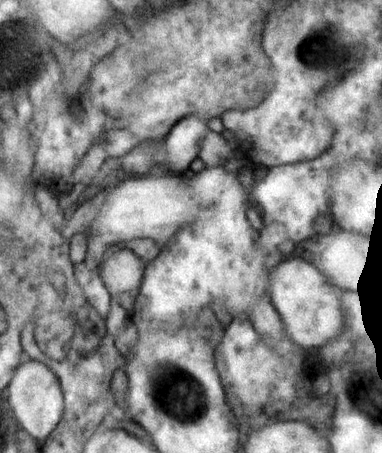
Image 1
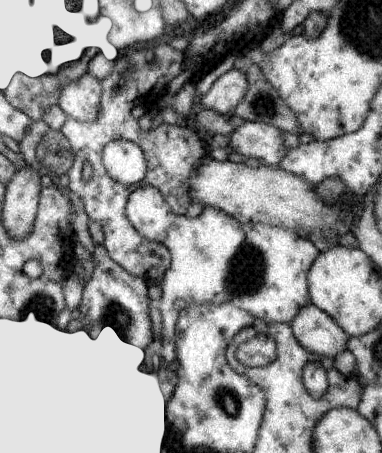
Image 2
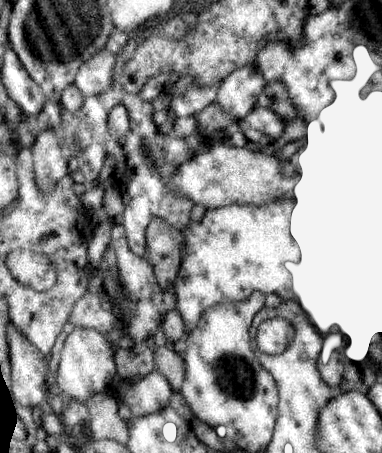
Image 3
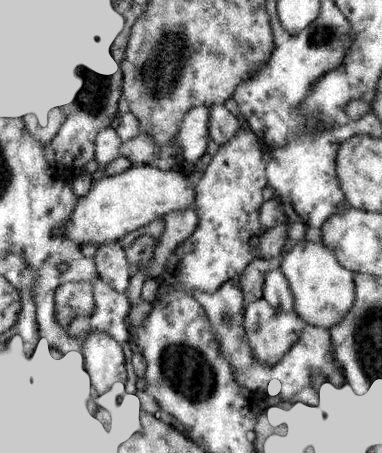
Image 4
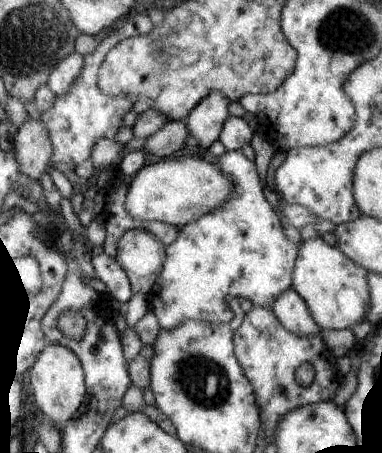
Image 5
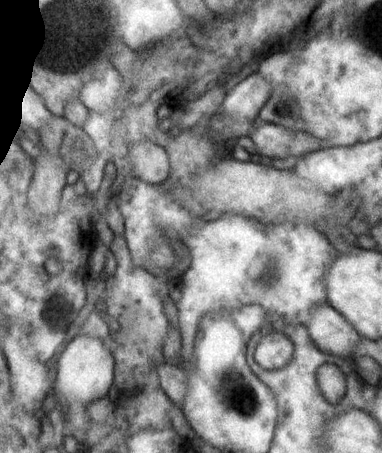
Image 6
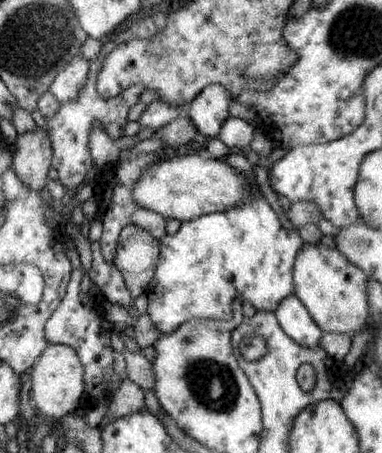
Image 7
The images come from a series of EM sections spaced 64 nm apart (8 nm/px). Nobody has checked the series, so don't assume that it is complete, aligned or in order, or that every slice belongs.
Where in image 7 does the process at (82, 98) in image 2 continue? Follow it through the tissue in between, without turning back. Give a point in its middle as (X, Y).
(68, 88)

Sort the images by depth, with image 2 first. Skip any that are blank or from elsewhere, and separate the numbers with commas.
2, 6, 3, 7, 5, 1, 4

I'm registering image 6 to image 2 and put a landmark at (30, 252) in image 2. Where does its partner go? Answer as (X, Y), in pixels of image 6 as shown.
(52, 249)

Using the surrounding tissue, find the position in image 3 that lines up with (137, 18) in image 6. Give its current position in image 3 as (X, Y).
(133, 6)

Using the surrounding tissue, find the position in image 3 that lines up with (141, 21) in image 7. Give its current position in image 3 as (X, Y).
(164, 12)

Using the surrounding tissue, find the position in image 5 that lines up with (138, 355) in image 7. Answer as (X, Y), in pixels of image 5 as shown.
(141, 358)

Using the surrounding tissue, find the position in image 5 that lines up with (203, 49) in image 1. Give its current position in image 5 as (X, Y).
(221, 32)

